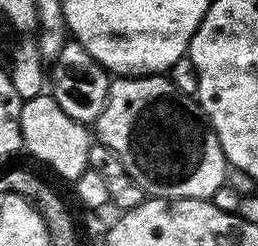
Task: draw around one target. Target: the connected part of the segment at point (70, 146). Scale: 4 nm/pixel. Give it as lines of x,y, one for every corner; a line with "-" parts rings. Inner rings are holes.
42,93
22,102
21,141
26,152
29,150
39,162
46,163
55,174
62,175
68,181
76,181
88,168
90,128
67,117
67,113
63,113
63,109
59,109
53,100
52,94

